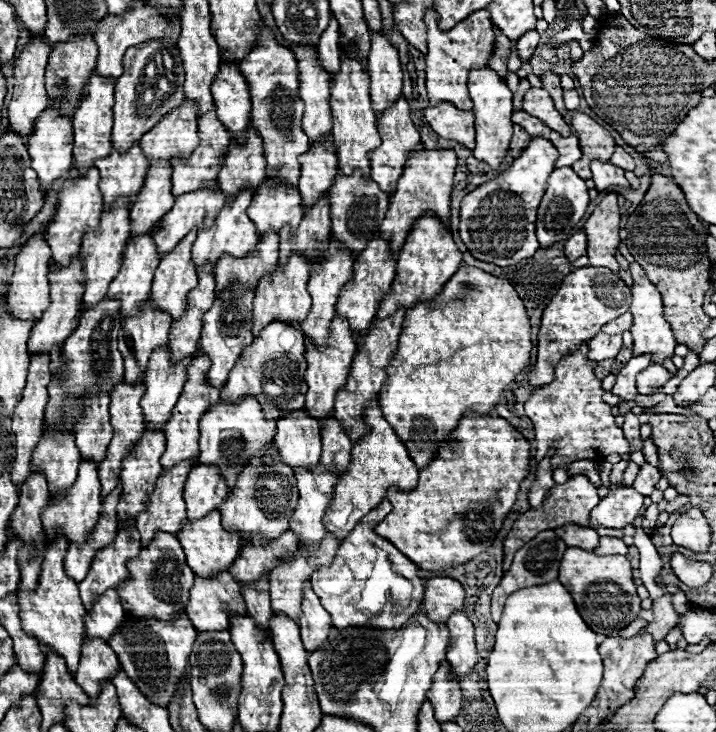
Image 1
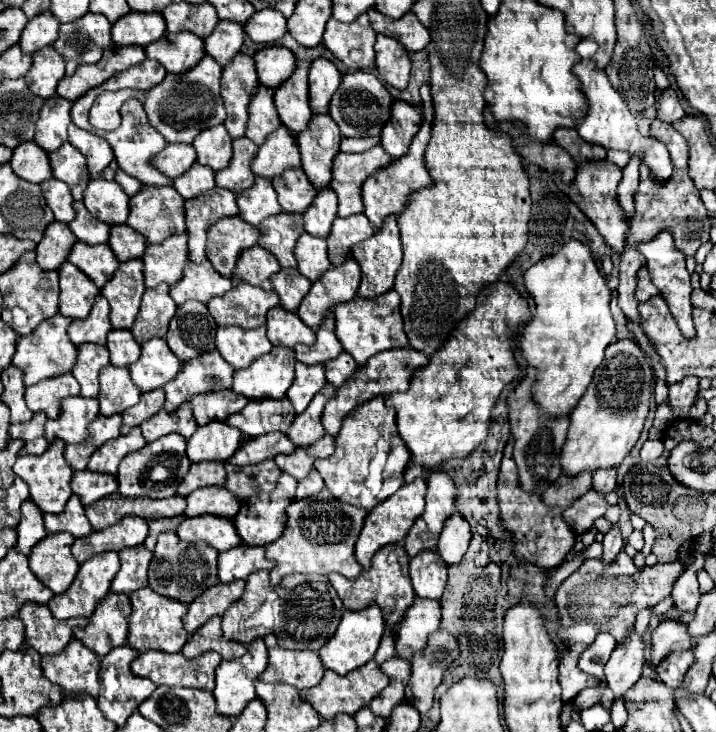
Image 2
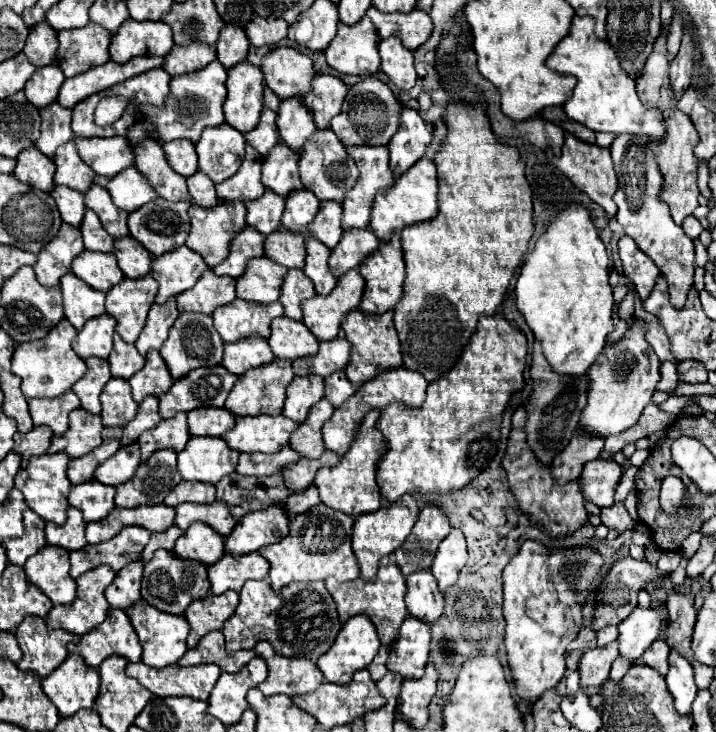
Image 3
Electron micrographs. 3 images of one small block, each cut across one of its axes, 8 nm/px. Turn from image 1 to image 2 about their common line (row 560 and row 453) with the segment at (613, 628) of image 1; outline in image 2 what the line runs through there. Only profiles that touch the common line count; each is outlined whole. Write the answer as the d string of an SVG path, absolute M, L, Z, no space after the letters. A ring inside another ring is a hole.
M618 340L606 348L606 356L594 378L570 414L566 444L562 446L560 464L566 476L578 476L584 470L618 468L640 438L650 408L652 370L642 350L632 340Z

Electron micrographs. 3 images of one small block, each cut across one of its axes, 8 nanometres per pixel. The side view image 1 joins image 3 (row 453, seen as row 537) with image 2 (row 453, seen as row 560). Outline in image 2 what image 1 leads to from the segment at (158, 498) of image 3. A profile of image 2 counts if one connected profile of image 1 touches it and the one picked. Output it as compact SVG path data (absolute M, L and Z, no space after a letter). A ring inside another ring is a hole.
M172 432L162 436L160 440L148 442L144 448L130 452L124 456L118 468L118 492L122 496L146 496L146 498L168 498L176 494L176 488L184 474L190 468L190 460L186 456L186 440L184 436Z

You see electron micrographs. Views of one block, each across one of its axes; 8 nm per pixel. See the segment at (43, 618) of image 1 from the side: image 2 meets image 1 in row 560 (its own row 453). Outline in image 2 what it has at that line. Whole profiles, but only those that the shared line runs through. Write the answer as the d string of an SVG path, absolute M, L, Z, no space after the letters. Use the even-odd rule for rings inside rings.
M54 440L54 442L50 442L50 446L44 454L40 454L40 456L18 456L18 460L14 464L14 474L30 484L30 498L34 500L34 504L42 512L54 512L54 514L62 512L68 498L72 496L70 480L72 480L74 472L68 466L68 462L64 460L64 446L66 446L66 442Z

